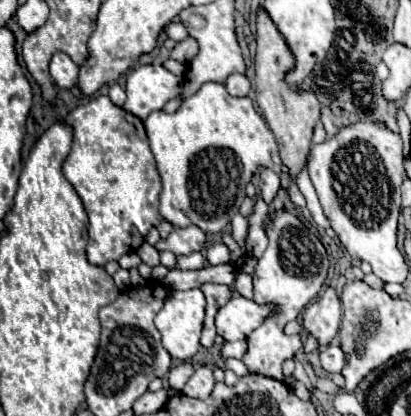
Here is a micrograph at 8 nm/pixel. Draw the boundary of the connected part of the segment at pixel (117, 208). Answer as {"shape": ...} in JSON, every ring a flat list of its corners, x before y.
{"shape":[[97,95,85,101,83,105,77,105,63,117,63,123,73,129,73,145,63,161,63,175,75,187,89,217,89,243,87,243,89,263,103,267,107,261,121,259,123,253,137,251,145,241,149,229,157,227,163,221,157,211,161,177,157,171,155,157,149,149,149,139,145,135,141,119,113,105,107,95]]}

